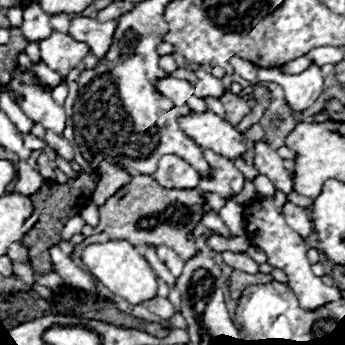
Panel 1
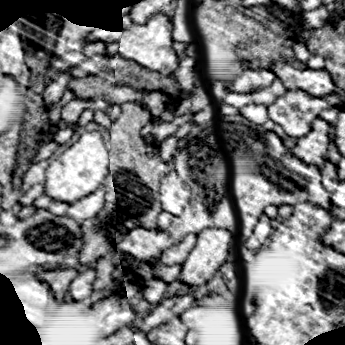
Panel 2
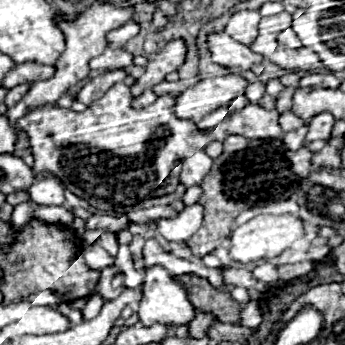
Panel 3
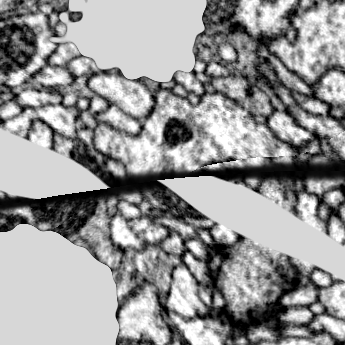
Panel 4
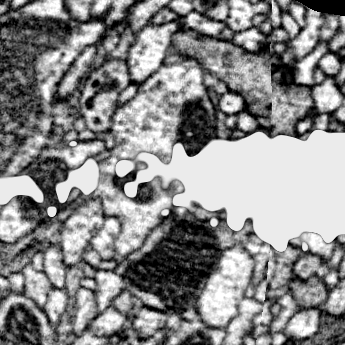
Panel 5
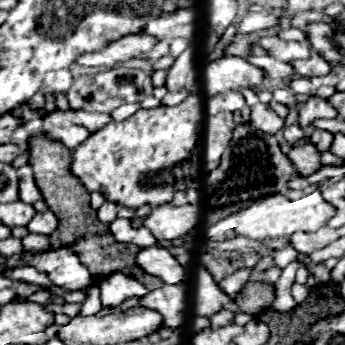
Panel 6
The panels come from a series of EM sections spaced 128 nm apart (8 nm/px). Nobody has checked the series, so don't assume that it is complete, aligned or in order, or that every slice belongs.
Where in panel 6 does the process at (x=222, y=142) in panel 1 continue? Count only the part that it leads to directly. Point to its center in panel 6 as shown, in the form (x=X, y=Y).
(x=233, y=73)

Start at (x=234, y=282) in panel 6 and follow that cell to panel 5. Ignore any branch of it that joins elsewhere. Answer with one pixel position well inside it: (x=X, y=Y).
(x=308, y=264)

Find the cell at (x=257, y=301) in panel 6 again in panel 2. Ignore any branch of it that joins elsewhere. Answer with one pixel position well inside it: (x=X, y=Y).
(x=106, y=85)

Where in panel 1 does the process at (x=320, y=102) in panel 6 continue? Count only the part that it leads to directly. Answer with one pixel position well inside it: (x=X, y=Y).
(x=240, y=262)

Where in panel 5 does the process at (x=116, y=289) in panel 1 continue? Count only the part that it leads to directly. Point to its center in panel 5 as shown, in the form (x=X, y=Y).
(x=217, y=304)

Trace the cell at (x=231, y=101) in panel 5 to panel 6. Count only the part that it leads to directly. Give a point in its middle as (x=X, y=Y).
(x=108, y=213)

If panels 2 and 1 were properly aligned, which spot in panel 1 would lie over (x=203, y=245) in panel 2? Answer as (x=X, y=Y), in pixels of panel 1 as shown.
(x=220, y=147)

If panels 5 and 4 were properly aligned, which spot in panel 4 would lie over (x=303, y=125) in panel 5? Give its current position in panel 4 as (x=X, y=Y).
(x=229, y=304)

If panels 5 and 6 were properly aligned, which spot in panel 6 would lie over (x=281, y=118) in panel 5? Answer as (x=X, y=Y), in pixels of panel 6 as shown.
(x=86, y=262)

